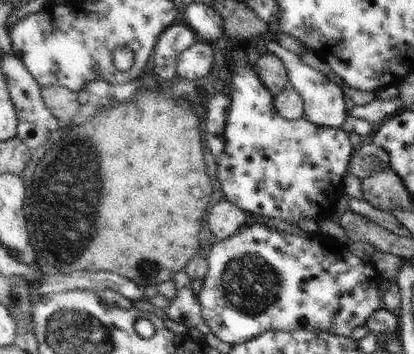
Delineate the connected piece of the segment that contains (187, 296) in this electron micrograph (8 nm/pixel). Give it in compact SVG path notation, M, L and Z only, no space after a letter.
M185 269L180 270L172 279L176 286L176 296L169 300L169 306L163 311L171 320L179 322L188 329L195 328L204 336L210 330L201 316L201 305L199 299L191 290L191 278Z

